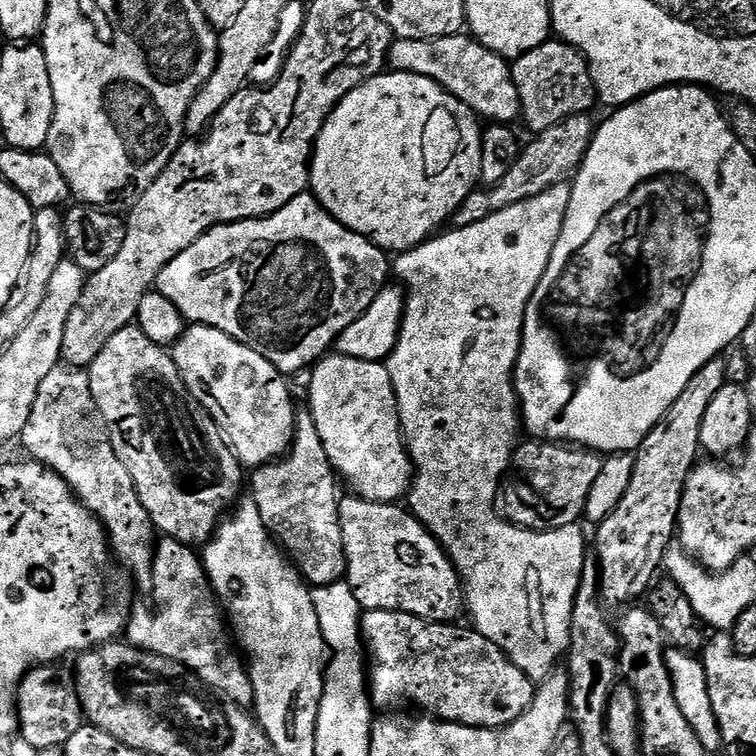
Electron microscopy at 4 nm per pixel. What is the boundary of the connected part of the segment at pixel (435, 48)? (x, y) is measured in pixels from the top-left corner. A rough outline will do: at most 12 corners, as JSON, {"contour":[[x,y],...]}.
{"contour":[[471,35],[393,39],[388,64],[485,121],[521,119],[511,63]]}

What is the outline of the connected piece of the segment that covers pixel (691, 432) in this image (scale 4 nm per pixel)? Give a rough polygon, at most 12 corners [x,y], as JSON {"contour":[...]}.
{"contour":[[724,358],[706,362],[635,449],[595,529],[600,599],[645,595],[678,532]]}

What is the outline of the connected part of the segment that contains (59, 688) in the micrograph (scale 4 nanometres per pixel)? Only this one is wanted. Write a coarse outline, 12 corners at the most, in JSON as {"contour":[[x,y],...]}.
{"contour":[[31,668],[16,691],[19,739],[37,753],[86,724],[73,673]]}

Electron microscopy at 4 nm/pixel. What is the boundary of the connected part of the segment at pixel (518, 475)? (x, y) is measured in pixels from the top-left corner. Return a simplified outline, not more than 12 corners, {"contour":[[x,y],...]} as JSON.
{"contour":[[535,438],[498,497],[532,532],[577,523],[605,457]]}

